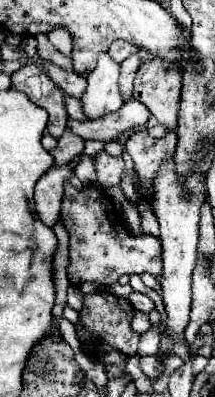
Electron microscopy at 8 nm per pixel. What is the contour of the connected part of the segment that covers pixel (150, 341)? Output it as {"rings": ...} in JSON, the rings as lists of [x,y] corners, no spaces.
{"rings":[[[154,311],[154,313],[150,315],[150,321],[152,321],[153,328],[142,334],[140,345],[137,349],[137,354],[140,356],[158,355],[160,353],[159,345],[161,336],[158,329],[160,323],[158,311]]]}

